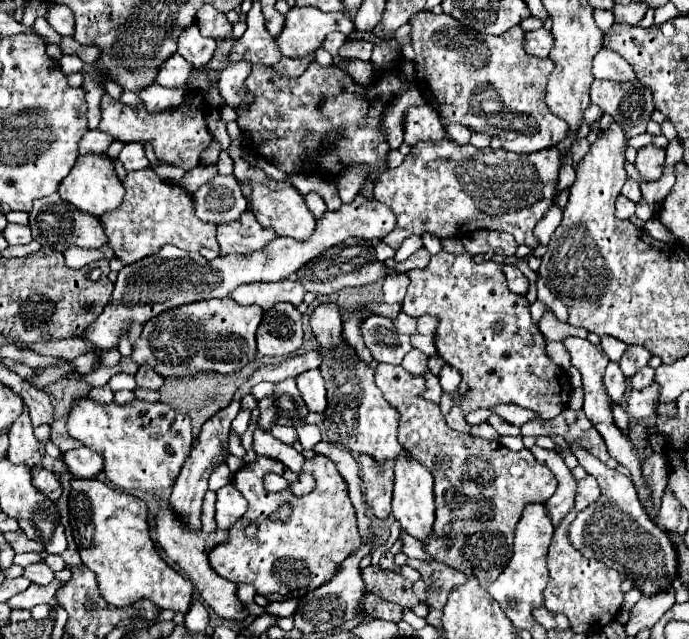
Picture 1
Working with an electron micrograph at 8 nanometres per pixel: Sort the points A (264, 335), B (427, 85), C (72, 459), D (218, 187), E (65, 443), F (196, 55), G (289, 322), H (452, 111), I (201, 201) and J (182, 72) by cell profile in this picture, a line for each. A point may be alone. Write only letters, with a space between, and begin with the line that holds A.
A G
B H
C
D I
E
F
J

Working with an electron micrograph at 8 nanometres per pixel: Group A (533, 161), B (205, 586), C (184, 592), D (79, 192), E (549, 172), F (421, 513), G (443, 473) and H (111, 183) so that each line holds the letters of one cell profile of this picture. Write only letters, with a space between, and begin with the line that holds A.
A E
B
C
D H
F
G

